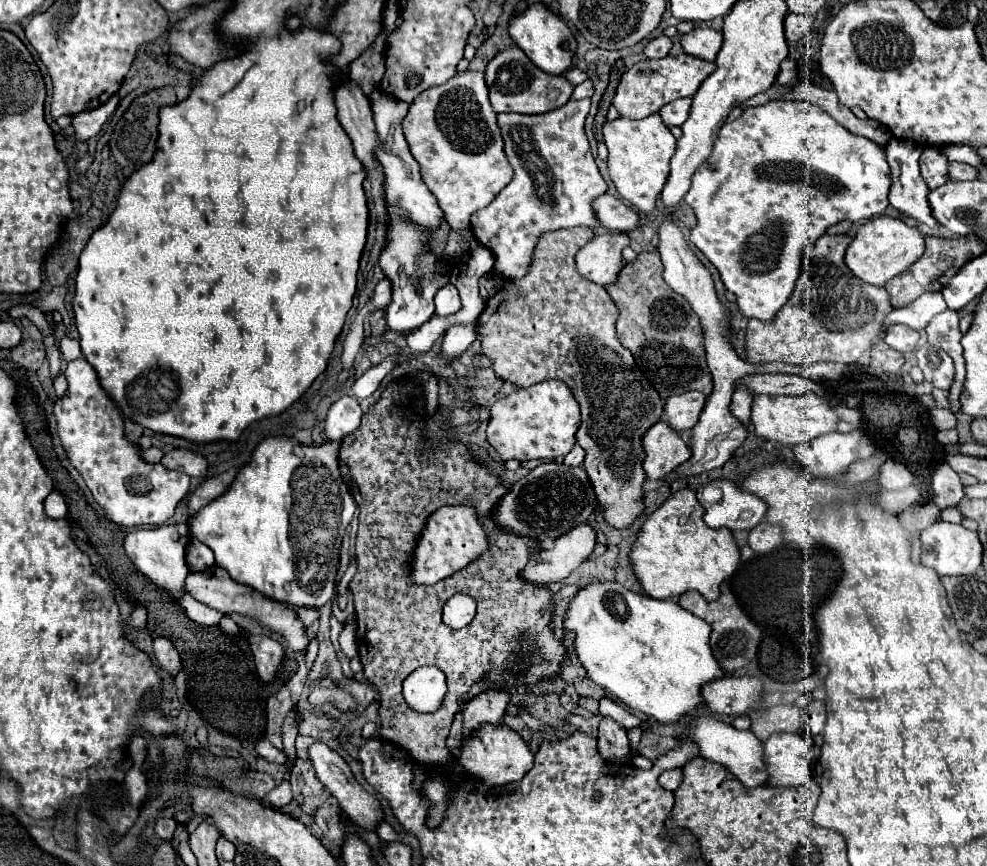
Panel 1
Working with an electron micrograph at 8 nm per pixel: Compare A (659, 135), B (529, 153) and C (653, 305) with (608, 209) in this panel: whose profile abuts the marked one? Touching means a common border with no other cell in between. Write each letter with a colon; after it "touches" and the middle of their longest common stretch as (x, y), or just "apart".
A: touches (628, 204)
B: touches (594, 210)
C: apart

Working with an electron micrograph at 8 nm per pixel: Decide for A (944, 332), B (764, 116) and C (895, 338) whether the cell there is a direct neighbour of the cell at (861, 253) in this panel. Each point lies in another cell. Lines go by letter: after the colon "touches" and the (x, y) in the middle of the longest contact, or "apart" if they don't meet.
A: apart
B: touches (869, 219)
C: apart

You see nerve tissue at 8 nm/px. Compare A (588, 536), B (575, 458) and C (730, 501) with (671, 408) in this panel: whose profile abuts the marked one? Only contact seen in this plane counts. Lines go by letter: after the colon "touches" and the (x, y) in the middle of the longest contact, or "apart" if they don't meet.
A: apart
B: apart
C: apart

